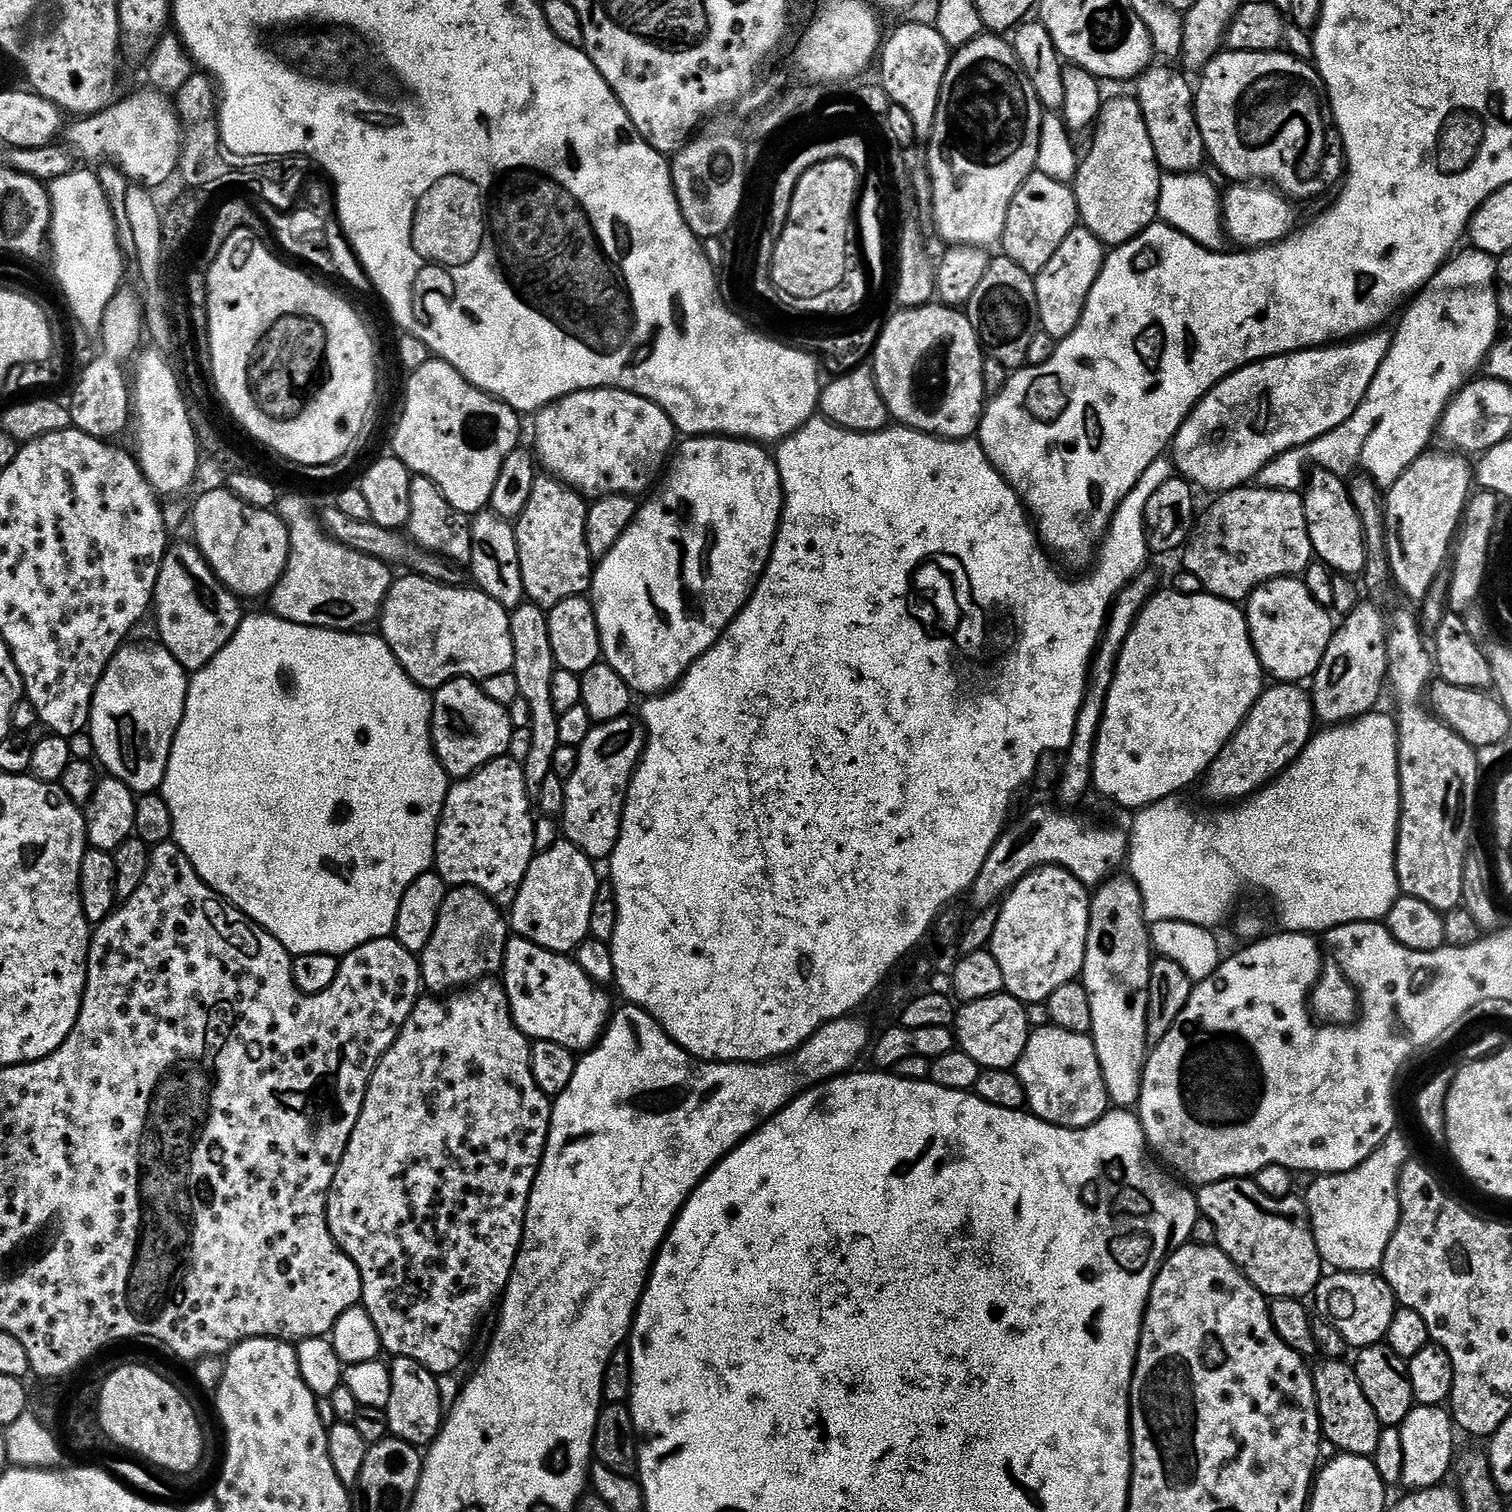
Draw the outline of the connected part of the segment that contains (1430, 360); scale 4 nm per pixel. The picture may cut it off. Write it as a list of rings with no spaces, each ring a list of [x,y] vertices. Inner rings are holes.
[[[1469,247],[1467,251],[1457,251],[1403,309],[1404,317],[1401,318],[1396,332],[1394,331],[1390,350],[1382,366],[1378,366],[1378,374],[1374,374],[1374,382],[1370,382],[1366,398],[1360,403],[1358,410],[1354,410],[1351,418],[1341,428],[1336,428],[1318,438],[1313,444],[1307,445],[1306,452],[1304,448],[1291,448],[1290,451],[1283,452],[1281,456],[1271,460],[1260,471],[1259,487],[1277,488],[1283,492],[1300,492],[1306,483],[1304,454],[1308,452],[1315,465],[1337,474],[1345,474],[1344,472],[1348,471],[1351,473],[1352,464],[1364,459],[1363,471],[1376,479],[1376,485],[1381,490],[1387,490],[1394,486],[1394,482],[1398,482],[1398,478],[1402,478],[1405,470],[1423,452],[1429,451],[1431,444],[1428,443],[1432,440],[1432,431],[1435,433],[1441,427],[1444,412],[1456,393],[1479,373],[1476,372],[1479,368],[1481,371],[1489,352],[1497,343],[1496,331],[1502,324],[1496,301],[1497,261],[1489,252],[1480,252],[1474,247]]]

